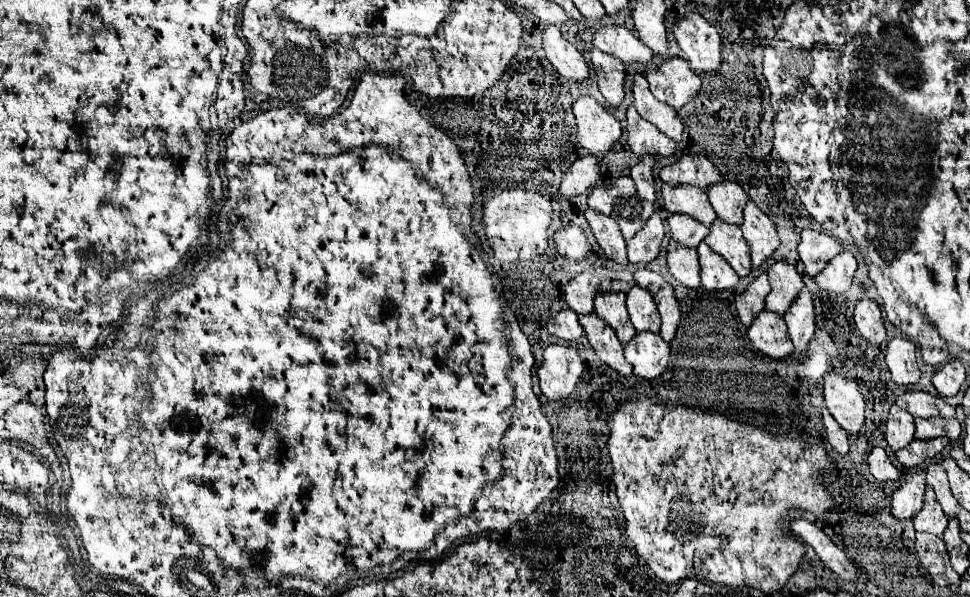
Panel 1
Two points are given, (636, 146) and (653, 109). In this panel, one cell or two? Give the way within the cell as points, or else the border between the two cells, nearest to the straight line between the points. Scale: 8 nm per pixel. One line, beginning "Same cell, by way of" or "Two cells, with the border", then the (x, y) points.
Two cells, with the border (634, 104), (637, 112), (645, 120), (657, 126), (661, 132), (664, 132), (677, 143)

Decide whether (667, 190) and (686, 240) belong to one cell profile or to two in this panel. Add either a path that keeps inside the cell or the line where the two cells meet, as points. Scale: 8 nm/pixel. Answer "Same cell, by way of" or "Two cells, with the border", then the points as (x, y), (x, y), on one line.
Two cells, with the border (670, 213), (688, 214), (690, 217), (696, 218), (697, 220), (699, 220), (699, 222), (702, 222), (703, 224), (705, 224), (705, 226), (709, 227)

